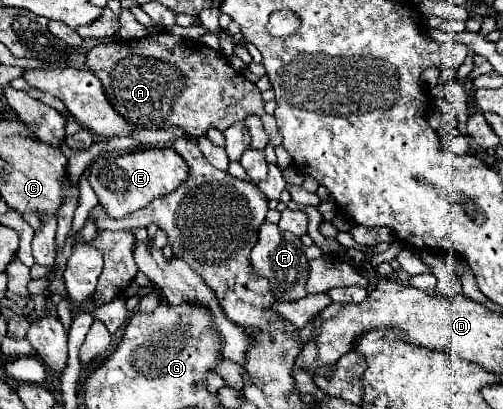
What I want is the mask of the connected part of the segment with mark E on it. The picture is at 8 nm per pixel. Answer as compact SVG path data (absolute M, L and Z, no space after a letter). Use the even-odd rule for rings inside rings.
M149 149L139 153L127 153L115 159L97 159L89 167L89 183L103 209L109 213L109 217L115 219L123 219L125 215L147 207L153 199L175 191L187 179L189 167L185 159L173 149Z

